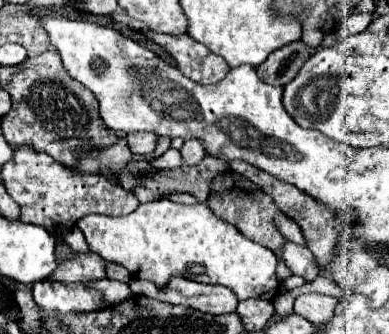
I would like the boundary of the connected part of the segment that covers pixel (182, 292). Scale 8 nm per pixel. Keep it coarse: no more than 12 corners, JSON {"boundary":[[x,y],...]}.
{"boundary":[[173,278],[159,290],[149,280],[129,282],[133,294],[151,296],[209,314],[237,310],[225,286]]}

